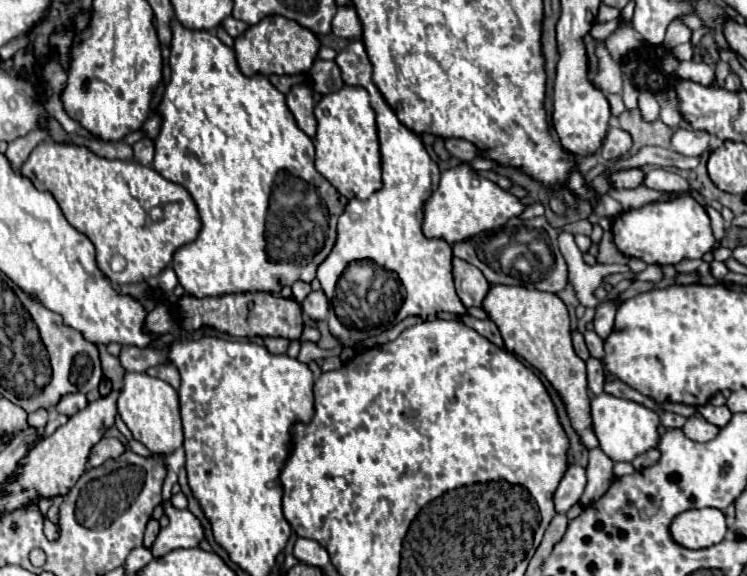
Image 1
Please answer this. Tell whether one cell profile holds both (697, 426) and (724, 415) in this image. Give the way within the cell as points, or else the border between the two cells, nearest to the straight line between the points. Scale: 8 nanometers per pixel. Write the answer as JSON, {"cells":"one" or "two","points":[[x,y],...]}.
{"cells":"two","points":[[697,414],[700,414],[702,417],[704,417],[704,419],[706,419],[706,421],[712,423],[712,425],[716,425],[716,427],[720,428]]}

